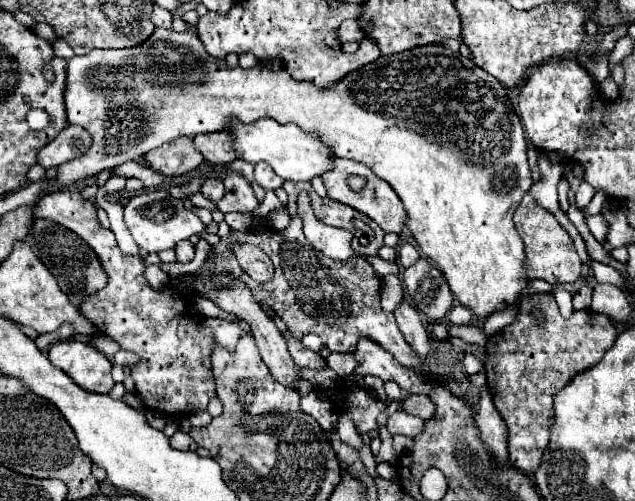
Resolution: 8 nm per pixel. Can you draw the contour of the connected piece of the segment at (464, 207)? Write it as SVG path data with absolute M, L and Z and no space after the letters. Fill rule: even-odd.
M188 27L188 33L176 33L176 31L168 31L168 29L156 29L154 35L142 43L142 47L130 47L130 49L94 49L84 57L72 57L68 59L66 65L66 89L64 89L64 103L66 103L66 119L68 125L80 125L84 127L90 135L92 135L92 147L90 151L86 151L84 155L62 163L58 167L58 173L54 177L54 185L50 185L48 189L44 189L40 193L40 199L48 193L60 191L64 187L74 185L76 181L82 181L86 177L98 175L104 169L112 169L116 165L122 165L130 159L138 161L140 155L146 155L148 151L160 147L162 143L174 141L178 137L196 137L200 133L214 133L214 131L226 131L230 127L232 119L238 119L240 123L254 123L258 119L270 117L278 123L296 123L298 127L302 127L304 131L318 131L332 147L334 153L338 157L346 157L352 161L360 161L366 167L370 167L374 171L374 175L378 175L380 179L384 179L394 191L396 195L402 199L404 209L408 213L408 227L420 247L420 251L424 253L424 257L432 259L438 269L444 273L452 293L456 295L456 299L460 301L460 305L468 307L470 311L474 311L474 317L484 321L486 317L490 317L496 311L504 311L508 307L516 307L520 309L520 295L528 289L528 277L526 277L526 255L524 255L524 243L514 227L512 215L516 211L516 207L522 201L522 195L532 187L532 177L530 177L530 167L528 167L528 159L526 159L526 137L524 137L524 129L520 125L520 119L508 99L506 89L486 71L482 71L474 61L462 57L460 53L450 51L448 47L414 47L414 51L402 51L398 55L386 55L380 57L378 61L372 61L364 67L360 67L358 71L350 71L344 79L340 79L338 83L330 85L330 87L316 87L308 81L296 81L288 71L270 71L266 69L266 65L258 63L252 69L242 69L242 67L226 67L224 61L216 61L212 55L206 53L202 41L198 39L198 35L194 33L194 27Z

